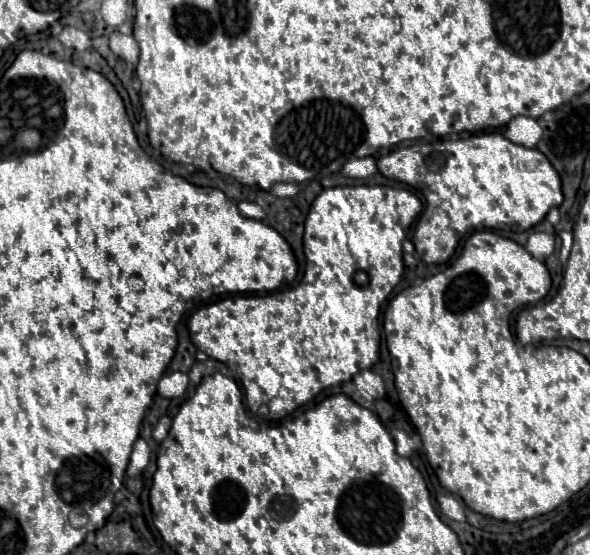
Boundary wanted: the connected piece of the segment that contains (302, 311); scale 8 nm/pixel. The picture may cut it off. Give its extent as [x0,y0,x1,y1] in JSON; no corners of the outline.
[188,186,423,421]

